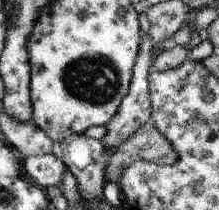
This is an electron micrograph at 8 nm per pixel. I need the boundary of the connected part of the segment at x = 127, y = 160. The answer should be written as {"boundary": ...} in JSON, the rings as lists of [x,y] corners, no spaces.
{"boundary":[[[145,123],[110,156],[106,166],[106,180],[119,183],[123,171],[137,161],[151,161],[158,165],[170,165],[176,160],[171,143],[151,123]]]}

